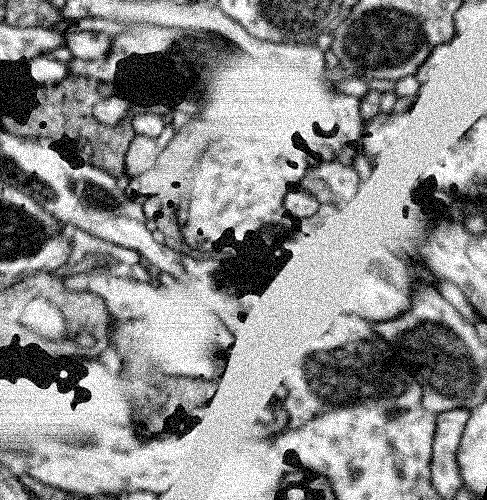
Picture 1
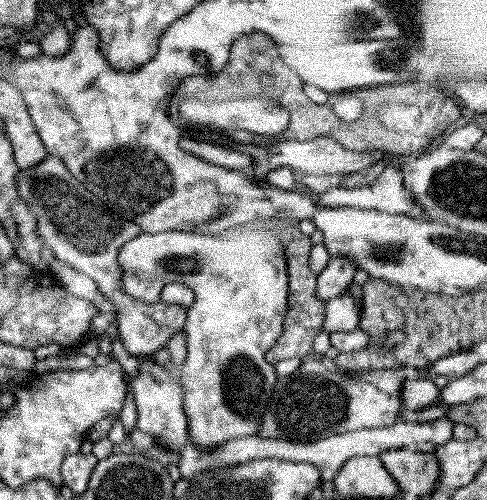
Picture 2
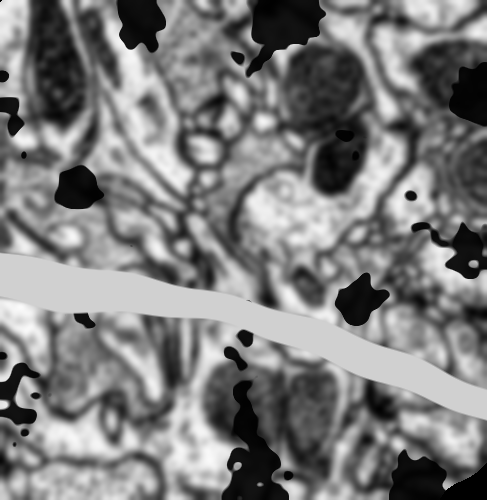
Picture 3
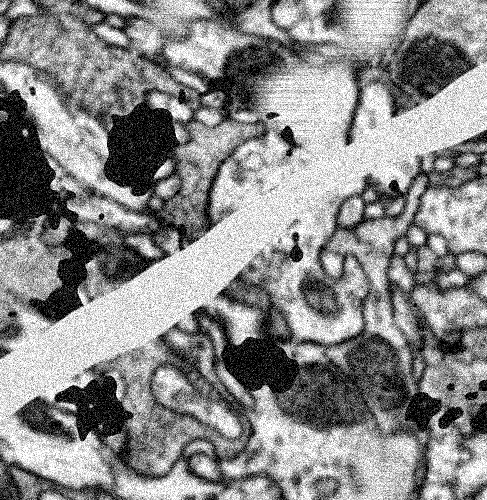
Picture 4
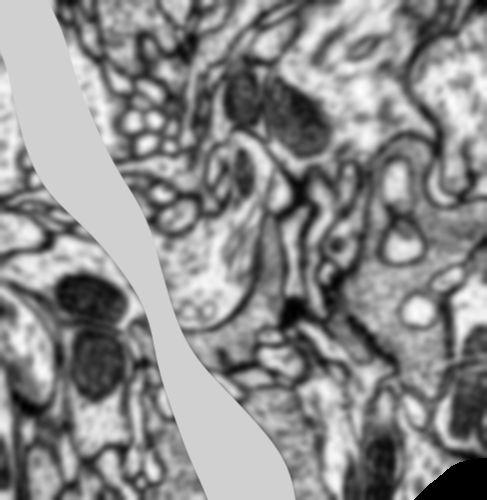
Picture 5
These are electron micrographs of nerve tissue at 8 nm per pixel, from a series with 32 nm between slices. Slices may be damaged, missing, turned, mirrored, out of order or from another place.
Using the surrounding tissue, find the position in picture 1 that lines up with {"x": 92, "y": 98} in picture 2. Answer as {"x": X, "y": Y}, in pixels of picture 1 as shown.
{"x": 361, "y": 457}

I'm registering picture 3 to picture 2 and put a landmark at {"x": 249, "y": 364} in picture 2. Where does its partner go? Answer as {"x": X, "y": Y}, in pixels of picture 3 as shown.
{"x": 317, "y": 177}

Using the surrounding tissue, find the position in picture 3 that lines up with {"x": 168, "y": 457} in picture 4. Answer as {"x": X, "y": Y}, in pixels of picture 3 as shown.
{"x": 83, "y": 399}

